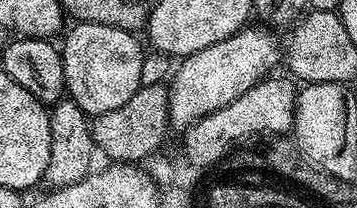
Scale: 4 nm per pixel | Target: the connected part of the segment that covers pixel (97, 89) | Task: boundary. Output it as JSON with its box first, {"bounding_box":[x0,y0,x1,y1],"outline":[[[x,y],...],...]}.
{"bounding_box":[60,22,144,116],"outline":[[[74,22],[65,31],[60,42],[60,53],[64,64],[66,94],[88,116],[97,116],[128,104],[132,96],[143,85],[140,80],[140,64],[144,47],[135,35],[108,24]]]}

